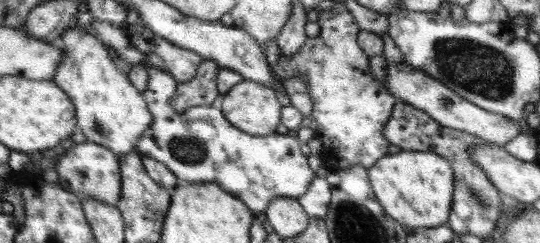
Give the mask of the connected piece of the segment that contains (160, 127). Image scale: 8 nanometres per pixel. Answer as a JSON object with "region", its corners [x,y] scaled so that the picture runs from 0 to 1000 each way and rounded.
{"region":[[[263,276],[272,313],[272,354],[263,374],[283,494],[276,527],[263,551],[256,580],[252,626],[267,642],[287,650],[302,667],[328,728],[331,749],[376,753],[394,749],[407,761],[415,782],[439,807],[469,881],[491,877],[502,831],[515,811],[557,811],[583,741],[581,708],[570,691],[567,642],[556,626],[556,601],[548,564],[526,551],[498,551],[493,560],[469,556],[446,527],[433,519],[417,481],[417,465],[394,432],[367,432],[330,469],[322,453],[317,403],[328,366],[328,346],[319,309],[307,292],[296,292],[291,276]]]}

